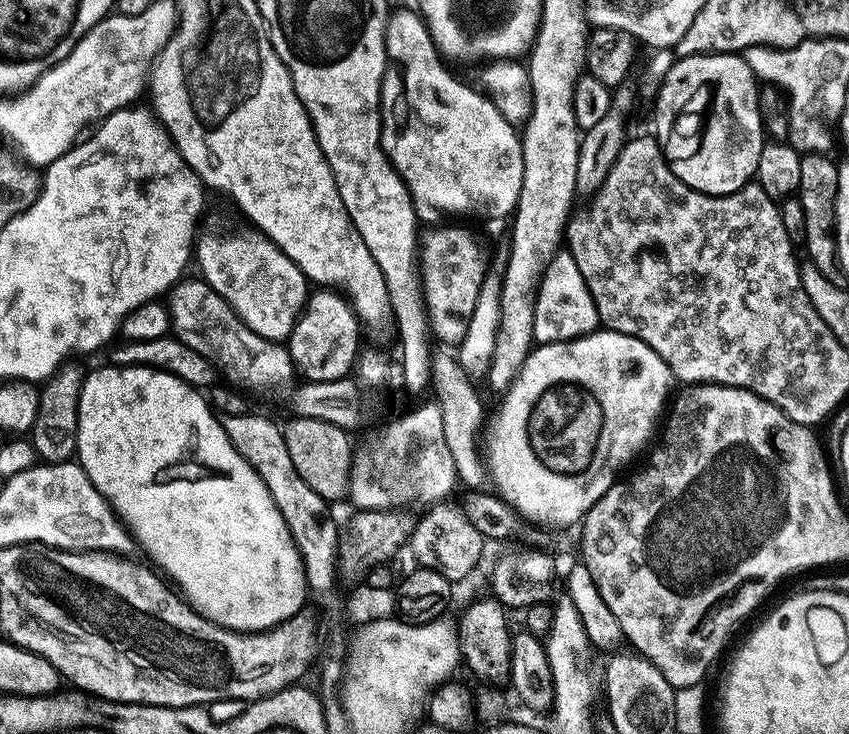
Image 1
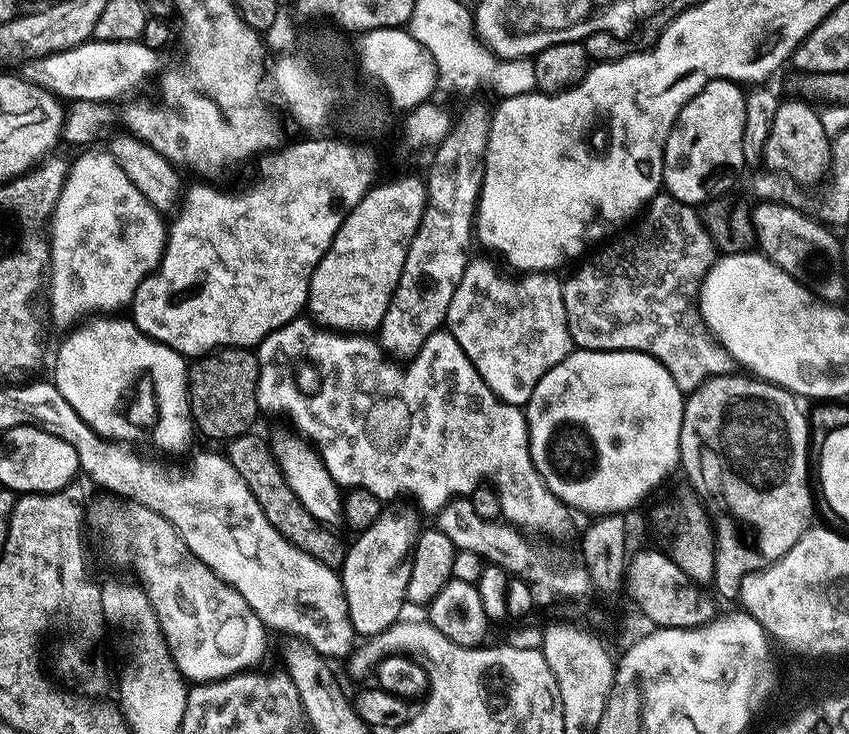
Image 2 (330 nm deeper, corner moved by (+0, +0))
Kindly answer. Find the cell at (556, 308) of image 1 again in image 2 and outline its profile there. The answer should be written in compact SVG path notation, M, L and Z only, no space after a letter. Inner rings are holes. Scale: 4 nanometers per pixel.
M471 259L466 263L465 272L456 288L454 294L452 294L452 300L450 300L450 306L448 306L445 323L448 331L454 337L462 348L463 353L466 354L471 360L471 364L478 370L479 376L490 386L491 390L500 400L507 402L510 405L516 407L523 407L528 403L530 395L533 393L533 387L536 385L542 377L545 376L558 362L565 360L566 357L574 350L574 345L569 334L569 324L566 322L566 308L564 298L563 281L560 278L555 277L555 273L529 273L521 275L520 280L514 280L512 278L506 278L499 274L495 266L488 260L476 260Z

